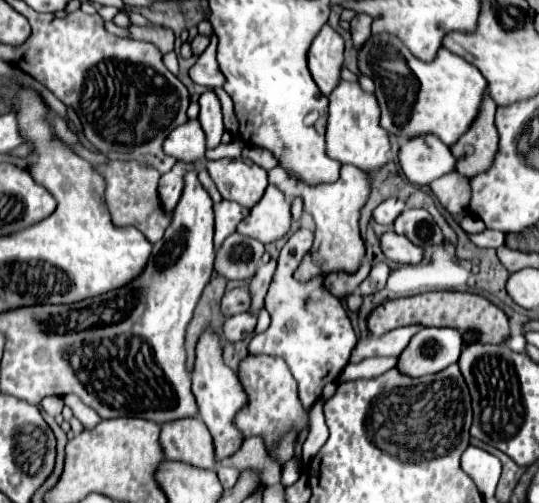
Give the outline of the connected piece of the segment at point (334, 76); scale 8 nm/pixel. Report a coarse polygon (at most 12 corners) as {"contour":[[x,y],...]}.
{"contour":[[325,23],[309,47],[309,71],[329,95],[343,65],[343,37]]}

